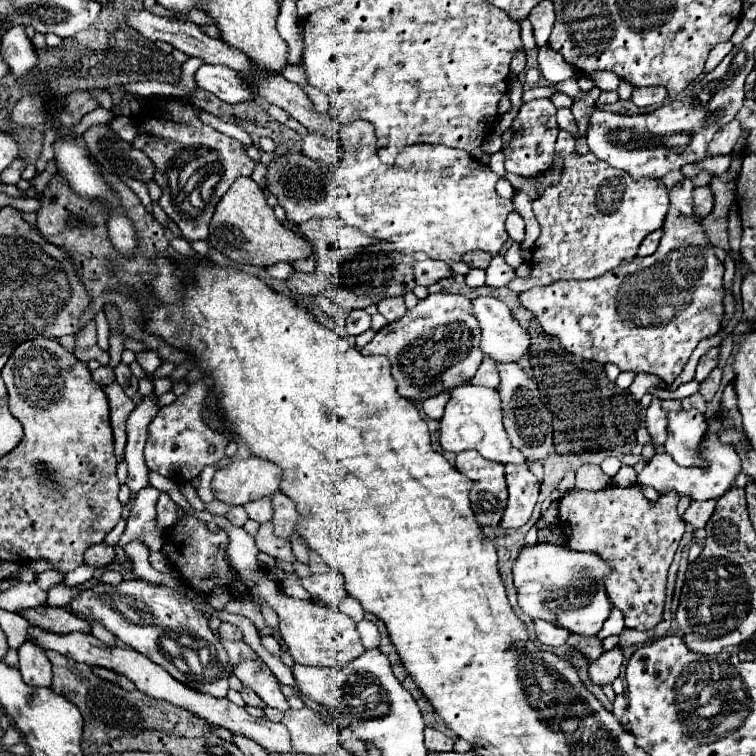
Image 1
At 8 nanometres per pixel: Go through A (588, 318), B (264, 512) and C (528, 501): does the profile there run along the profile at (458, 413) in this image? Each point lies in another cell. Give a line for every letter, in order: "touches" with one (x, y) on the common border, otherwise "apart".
A: apart
B: apart
C: touches (514, 463)

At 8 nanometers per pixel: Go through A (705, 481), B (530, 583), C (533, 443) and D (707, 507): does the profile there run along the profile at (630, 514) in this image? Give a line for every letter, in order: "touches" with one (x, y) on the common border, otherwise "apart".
A: touches (671, 492)
B: touches (603, 574)
C: apart
D: touches (684, 521)

